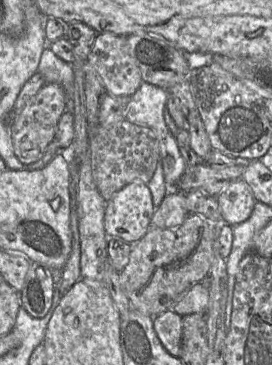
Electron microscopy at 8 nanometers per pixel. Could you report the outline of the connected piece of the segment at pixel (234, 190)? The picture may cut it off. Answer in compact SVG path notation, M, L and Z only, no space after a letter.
M243 179L228 185L218 196L222 223L235 226L246 221L255 206L256 199Z

